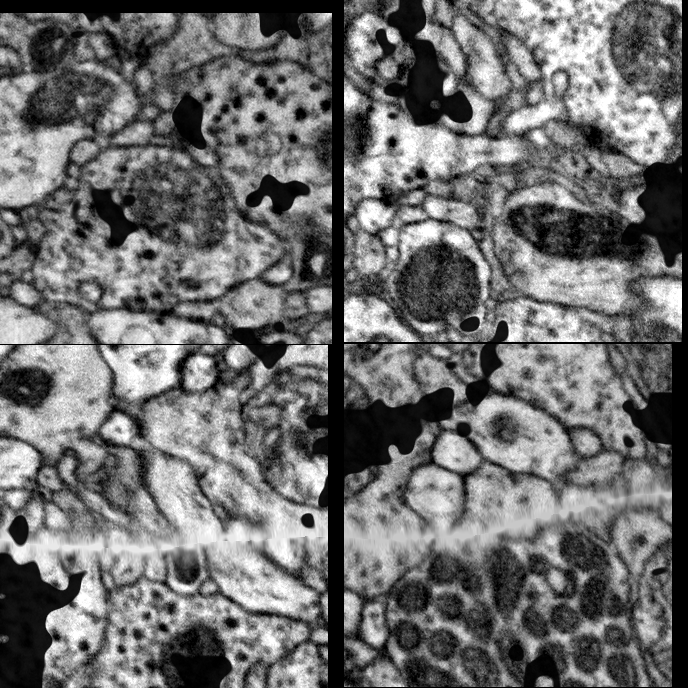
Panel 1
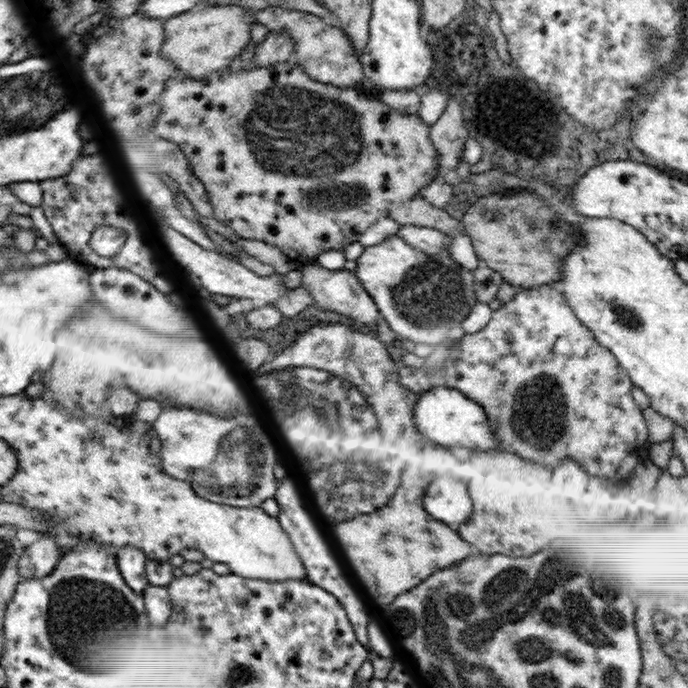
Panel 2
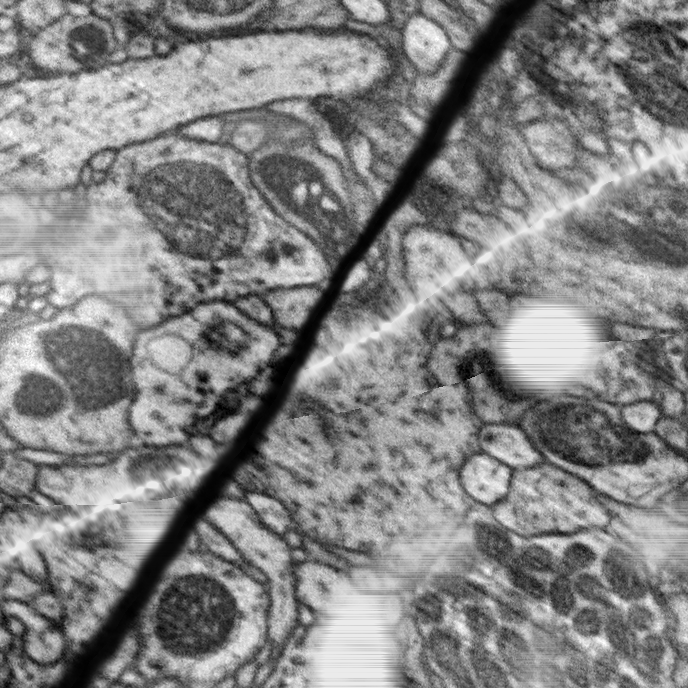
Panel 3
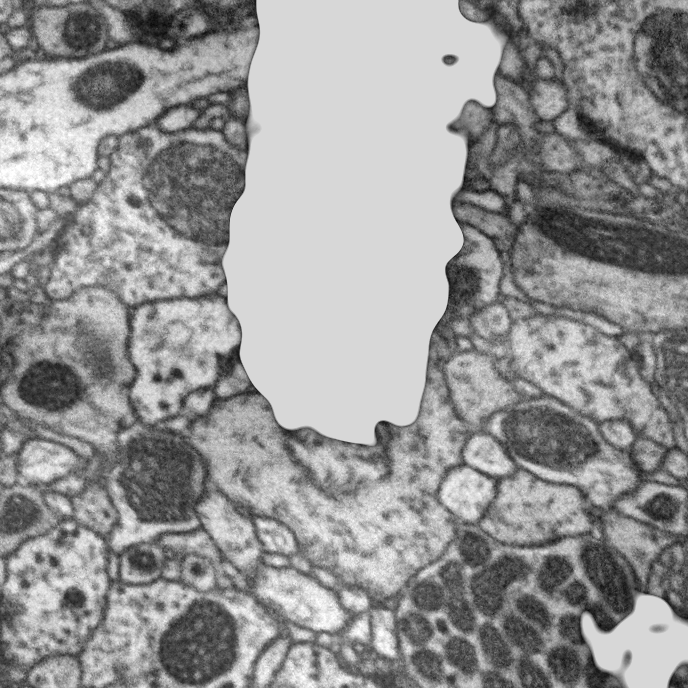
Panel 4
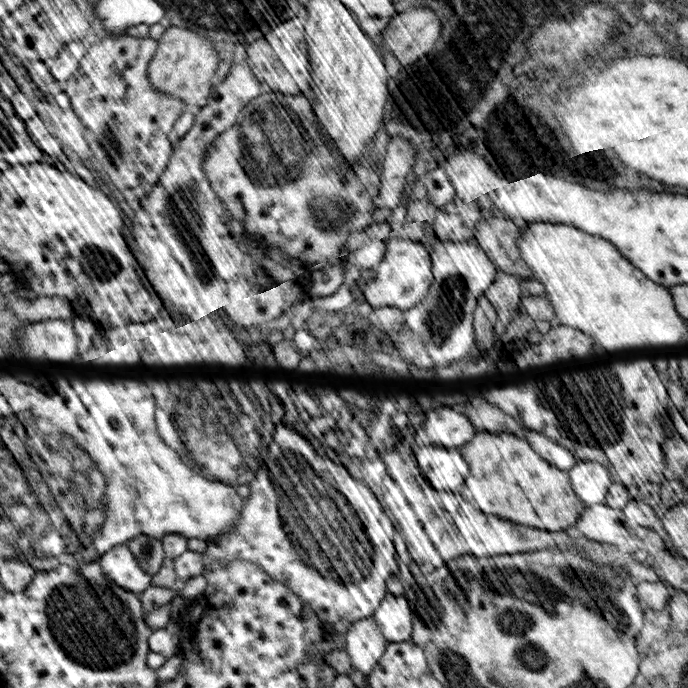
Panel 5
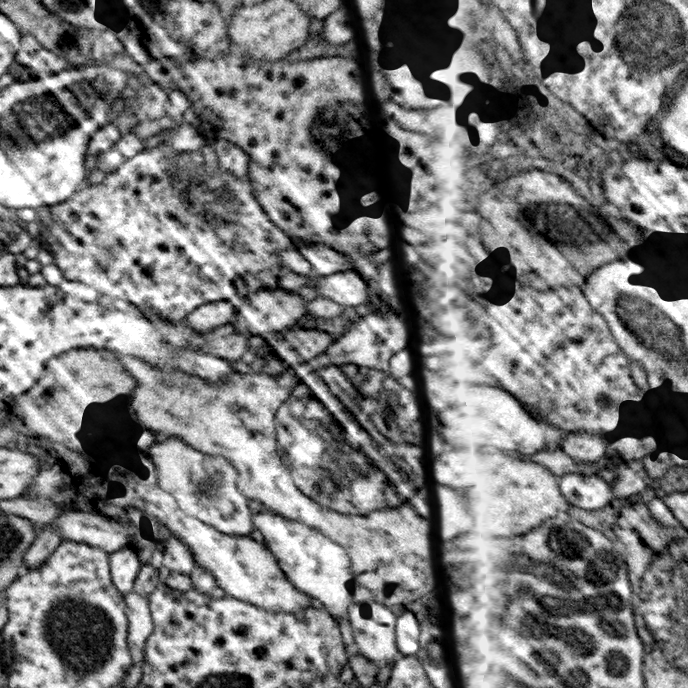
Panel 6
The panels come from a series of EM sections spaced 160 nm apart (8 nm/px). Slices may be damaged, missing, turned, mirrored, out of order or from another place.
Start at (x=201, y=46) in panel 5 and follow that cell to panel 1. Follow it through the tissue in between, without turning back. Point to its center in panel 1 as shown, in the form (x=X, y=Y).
(x=253, y=26)

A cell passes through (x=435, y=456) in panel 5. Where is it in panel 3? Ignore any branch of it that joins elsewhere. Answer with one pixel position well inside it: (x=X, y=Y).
(x=487, y=479)

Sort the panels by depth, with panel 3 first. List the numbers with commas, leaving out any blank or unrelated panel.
3, 4, 1, 6, 2, 5

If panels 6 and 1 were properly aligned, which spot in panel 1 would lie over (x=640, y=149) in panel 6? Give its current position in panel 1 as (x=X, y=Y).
(x=636, y=156)

